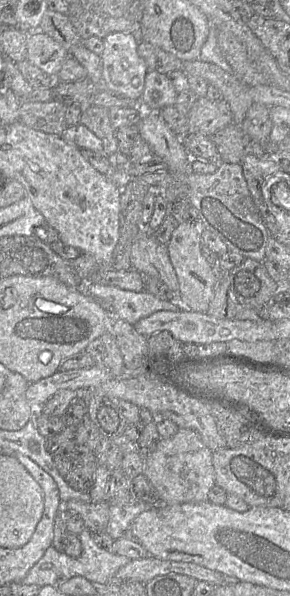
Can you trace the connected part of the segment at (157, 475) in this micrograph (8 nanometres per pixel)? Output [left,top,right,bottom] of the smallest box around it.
[143,429,215,504]

